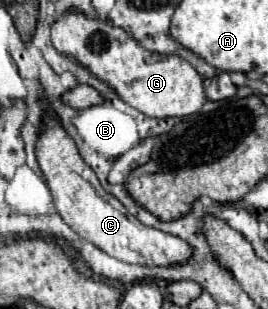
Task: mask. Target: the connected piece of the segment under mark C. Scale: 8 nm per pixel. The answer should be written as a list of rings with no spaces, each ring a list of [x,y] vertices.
[[[47,108],[45,112],[45,128],[37,138],[35,154],[59,216],[79,236],[105,250],[109,256],[129,264],[179,264],[179,260],[187,260],[191,248],[187,248],[183,240],[141,224],[113,194],[103,190],[95,172],[81,158],[75,140],[69,136],[53,108]]]

